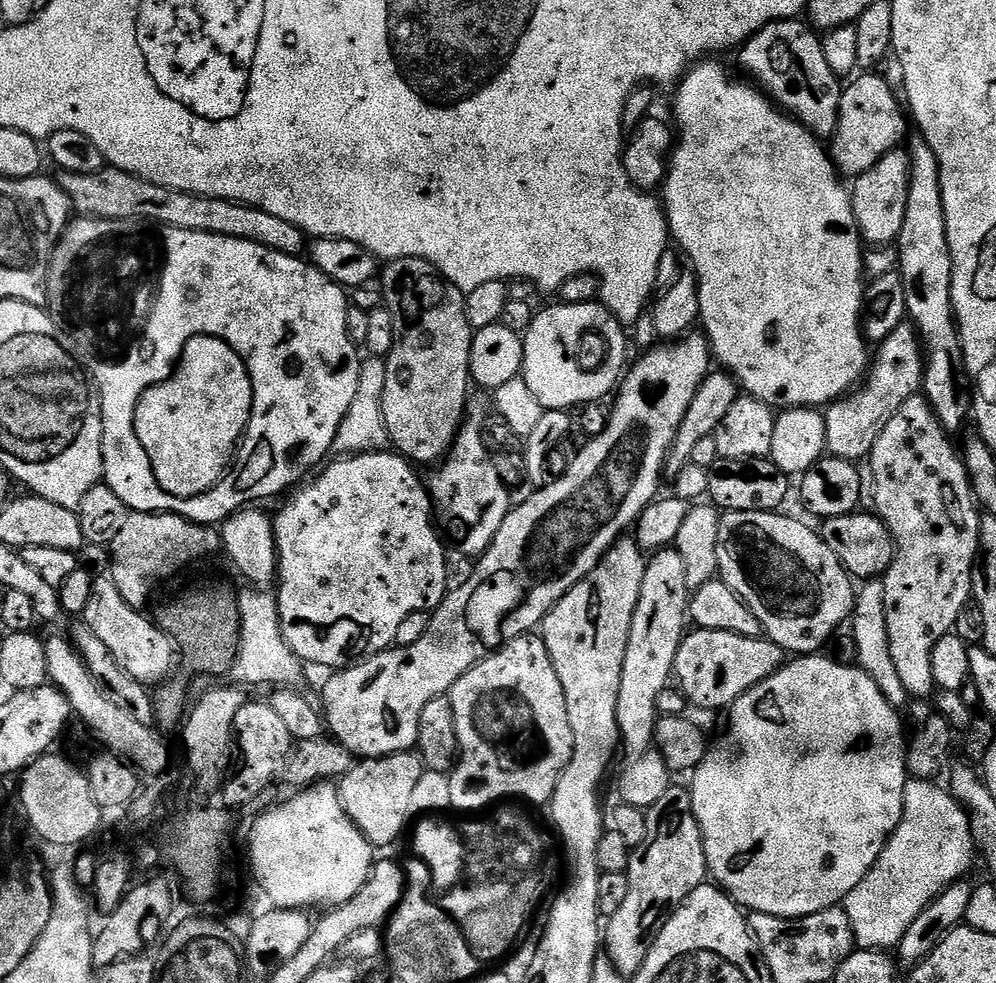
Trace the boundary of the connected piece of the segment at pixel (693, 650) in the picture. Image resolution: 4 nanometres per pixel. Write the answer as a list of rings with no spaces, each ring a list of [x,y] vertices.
[[[692,630],[685,635],[676,655],[674,680],[685,701],[700,708],[727,709],[756,684],[784,667],[786,653],[772,640],[746,638],[722,630]]]

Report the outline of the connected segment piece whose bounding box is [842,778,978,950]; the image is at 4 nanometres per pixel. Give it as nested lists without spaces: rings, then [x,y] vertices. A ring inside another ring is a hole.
[[[909,779],[904,787],[904,813],[894,834],[888,839],[878,862],[874,862],[866,878],[862,878],[862,882],[858,882],[858,886],[854,886],[852,893],[842,901],[854,930],[857,949],[895,949],[902,942],[906,930],[910,929],[910,924],[926,910],[928,904],[942,895],[951,884],[963,881],[972,868],[972,855],[975,857],[978,849],[972,840],[968,814],[947,787],[939,788],[938,785],[930,780]]]

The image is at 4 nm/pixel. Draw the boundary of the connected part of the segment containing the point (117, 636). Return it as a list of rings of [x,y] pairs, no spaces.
[[[107,575],[95,577],[90,602],[82,613],[89,628],[106,642],[110,654],[124,667],[126,674],[145,686],[159,686],[173,675],[172,663],[178,656],[178,648],[171,636],[151,619],[144,617],[143,611],[134,609],[118,594],[118,586]]]

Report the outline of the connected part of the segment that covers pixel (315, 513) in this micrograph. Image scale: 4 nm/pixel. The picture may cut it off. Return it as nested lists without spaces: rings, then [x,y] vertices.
[[[392,450],[362,452],[347,458],[337,459],[337,461],[337,464],[330,465],[331,463],[329,463],[323,469],[325,472],[309,488],[302,489],[280,513],[275,513],[274,516],[276,548],[279,552],[280,629],[296,656],[309,665],[321,664],[324,668],[332,668],[328,670],[343,669],[361,658],[375,656],[377,652],[383,652],[393,647],[399,624],[405,618],[410,618],[410,614],[432,612],[439,608],[450,588],[450,583],[448,584],[448,560],[444,557],[443,546],[440,545],[442,536],[434,523],[432,499],[428,495],[425,481],[422,476],[420,480],[419,474],[416,473],[419,471],[403,456]]]

